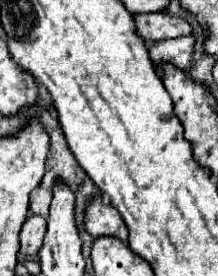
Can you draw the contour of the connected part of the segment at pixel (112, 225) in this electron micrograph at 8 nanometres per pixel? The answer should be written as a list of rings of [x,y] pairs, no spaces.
[[[100,195],[92,197],[84,209],[84,229],[92,237],[112,235],[112,237],[118,237],[122,241],[126,241],[126,237],[128,237],[128,229],[124,227],[120,213],[114,207],[102,205]]]

